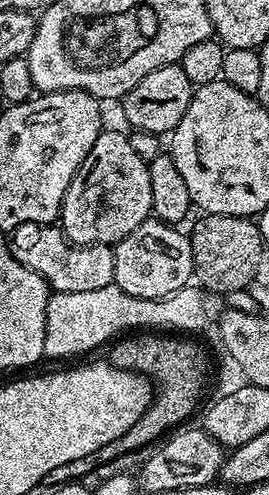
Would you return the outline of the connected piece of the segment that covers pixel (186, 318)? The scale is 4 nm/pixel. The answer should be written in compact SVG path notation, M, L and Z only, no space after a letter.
M116 284L103 286L103 290L86 290L76 294L66 292L53 292L47 302L47 322L45 323L45 356L48 359L61 360L64 356L81 356L92 348L108 345L114 338L128 333L130 330L172 330L177 334L197 334L209 324L209 300L200 287L186 286L175 290L162 300L151 298L135 298L123 290L119 290Z

